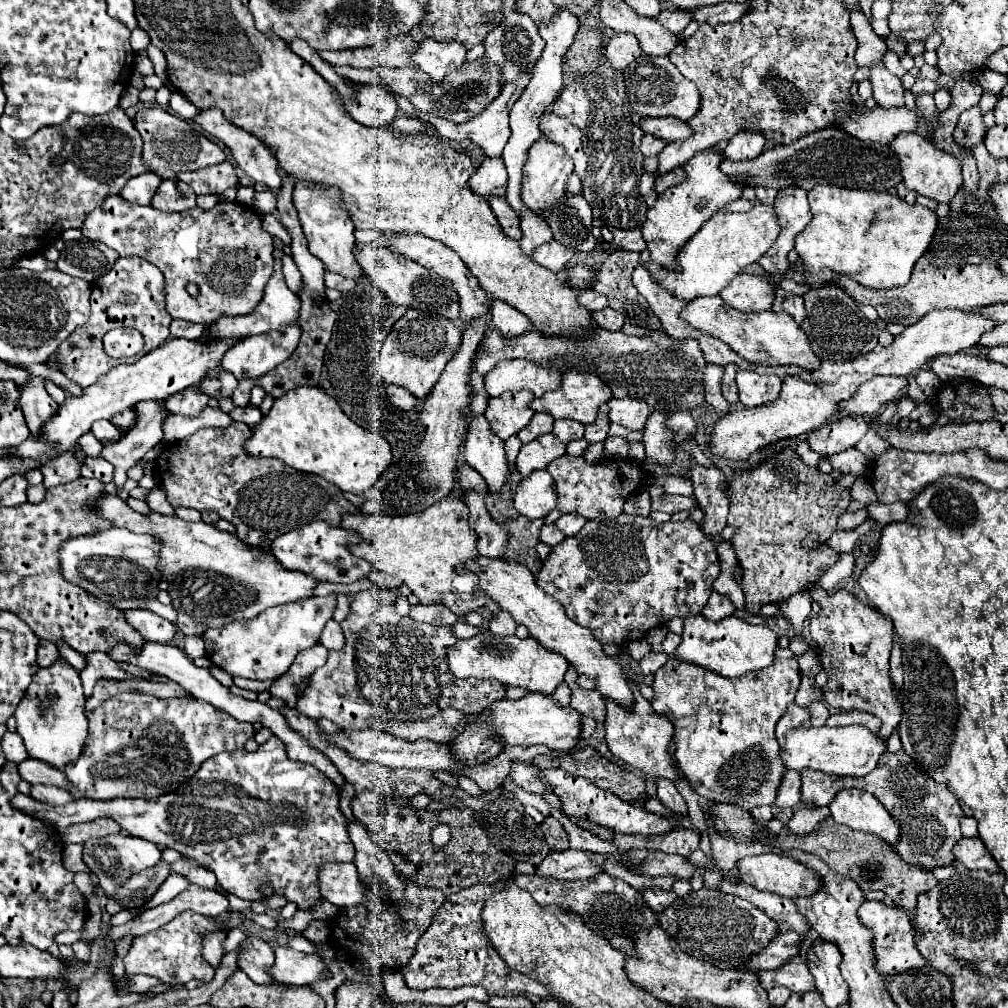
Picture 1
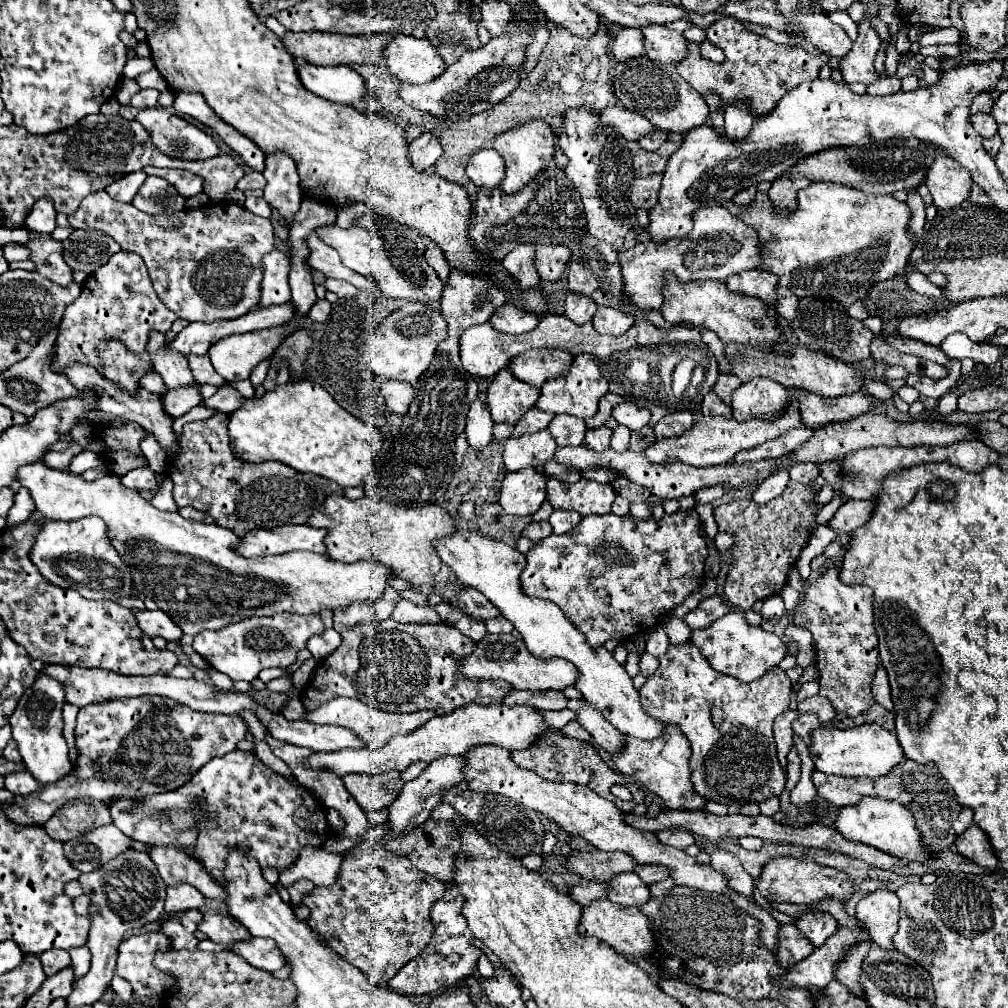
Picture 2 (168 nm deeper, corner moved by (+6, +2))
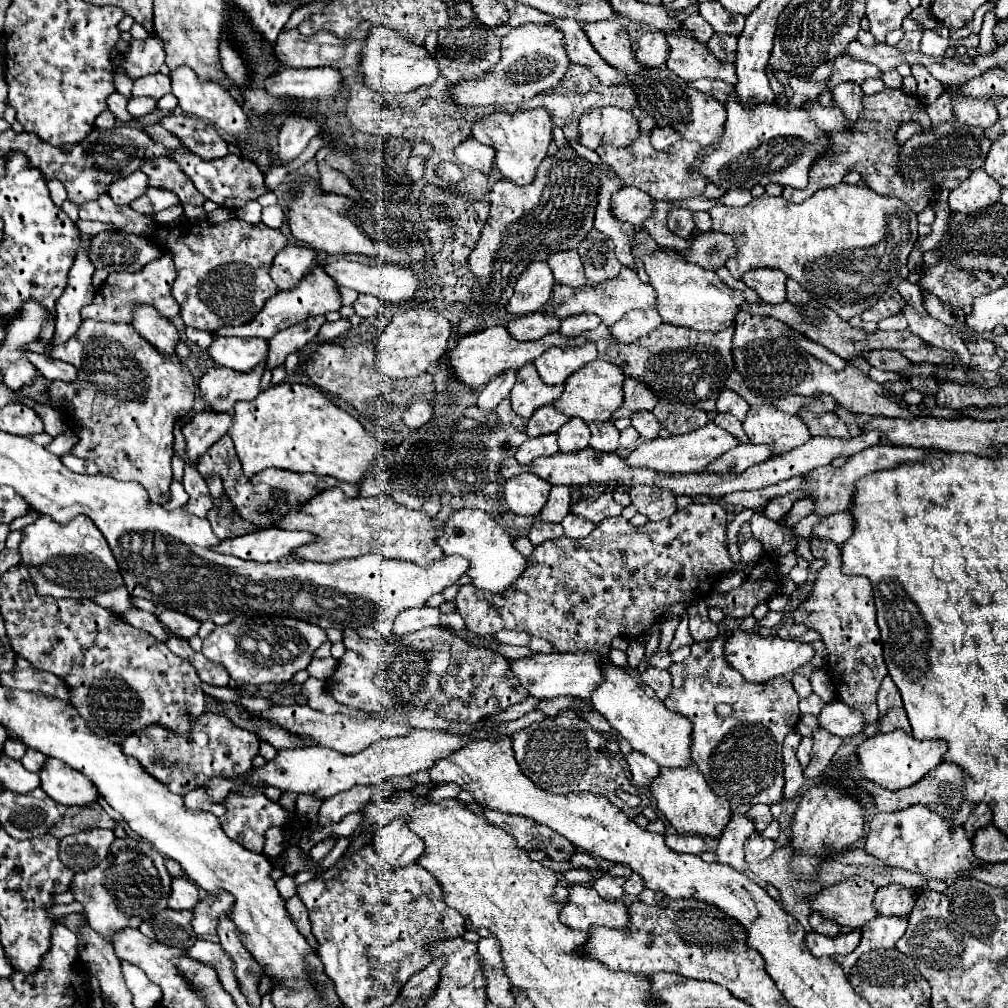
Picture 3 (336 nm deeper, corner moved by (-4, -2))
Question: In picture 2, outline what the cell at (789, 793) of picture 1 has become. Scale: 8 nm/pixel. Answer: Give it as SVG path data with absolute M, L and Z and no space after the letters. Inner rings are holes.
M796 746L788 752L788 768L786 768L786 790L792 790L800 780L800 756Z

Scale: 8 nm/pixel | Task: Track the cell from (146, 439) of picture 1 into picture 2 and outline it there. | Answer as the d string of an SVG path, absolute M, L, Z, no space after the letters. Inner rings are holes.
M192 384L192 388L176 388L176 390L168 390L164 402L164 410L168 416L178 418L182 414L186 414L190 408L198 406L202 402L200 396L200 384Z

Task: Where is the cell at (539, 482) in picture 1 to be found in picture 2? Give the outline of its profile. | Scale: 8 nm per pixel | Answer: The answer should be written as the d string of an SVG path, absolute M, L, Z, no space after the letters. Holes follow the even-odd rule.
M522 468L520 472L508 472L502 480L498 504L512 516L534 514L542 502L546 488L546 476L536 468Z

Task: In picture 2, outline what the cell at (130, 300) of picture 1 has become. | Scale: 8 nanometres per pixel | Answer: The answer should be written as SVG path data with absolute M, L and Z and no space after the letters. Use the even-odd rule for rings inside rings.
M120 250L112 256L112 260L108 260L106 266L86 278L82 284L82 294L66 308L64 320L60 322L60 336L56 340L52 370L60 372L64 366L74 362L96 366L100 362L96 358L96 344L100 340L116 338L124 342L128 350L142 354L148 342L148 332L168 332L174 320L176 314L168 312L168 308L160 304L160 298L154 292L144 260L134 252Z

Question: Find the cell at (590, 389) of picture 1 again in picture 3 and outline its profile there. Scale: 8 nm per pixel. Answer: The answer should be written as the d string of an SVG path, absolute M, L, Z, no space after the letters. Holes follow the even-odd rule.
M594 360L584 364L578 372L574 372L566 382L564 382L564 392L562 396L554 402L554 408L558 412L570 416L570 418L582 418L584 422L606 422L614 414L614 410L620 408L622 404L622 370L616 364Z

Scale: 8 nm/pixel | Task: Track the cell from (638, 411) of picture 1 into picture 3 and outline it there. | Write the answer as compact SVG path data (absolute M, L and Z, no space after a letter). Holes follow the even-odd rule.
M634 412L632 414L632 428L646 440L654 440L658 436L660 424L652 412Z

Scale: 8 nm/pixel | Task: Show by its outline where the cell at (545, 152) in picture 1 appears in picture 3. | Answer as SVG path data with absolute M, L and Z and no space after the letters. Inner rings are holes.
M534 108L526 112L494 112L474 124L472 136L496 150L496 168L502 176L518 186L528 186L534 182L540 162L548 156L548 146L552 142L552 120L546 110Z

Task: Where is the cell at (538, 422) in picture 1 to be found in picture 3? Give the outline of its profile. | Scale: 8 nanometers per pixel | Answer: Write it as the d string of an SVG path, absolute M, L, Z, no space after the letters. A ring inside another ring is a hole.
M542 406L534 416L528 420L528 436L538 438L542 434L554 434L560 430L562 424L566 424L570 418L558 412L554 406Z

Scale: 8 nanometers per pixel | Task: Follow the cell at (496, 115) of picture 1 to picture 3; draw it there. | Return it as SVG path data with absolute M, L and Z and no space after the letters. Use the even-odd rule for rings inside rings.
M412 156L408 160L408 166L406 166L406 176L412 182L418 182L424 176L424 164L426 164L426 158L424 156Z

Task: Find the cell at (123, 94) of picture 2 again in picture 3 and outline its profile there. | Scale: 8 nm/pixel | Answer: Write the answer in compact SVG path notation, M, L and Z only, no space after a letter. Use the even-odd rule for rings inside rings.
M120 70L120 74L116 72L114 84L116 84L116 90L118 90L122 96L126 96L126 98L132 98L132 84L134 84L134 80L132 80L130 76L126 76L126 74Z

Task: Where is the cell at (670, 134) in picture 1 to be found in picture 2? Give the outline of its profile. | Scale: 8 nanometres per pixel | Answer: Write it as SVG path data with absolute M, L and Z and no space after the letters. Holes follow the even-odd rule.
M610 106L600 110L600 126L610 126L616 132L622 134L626 140L638 140L640 136L646 136L654 132L656 128L638 112L632 112L624 106Z

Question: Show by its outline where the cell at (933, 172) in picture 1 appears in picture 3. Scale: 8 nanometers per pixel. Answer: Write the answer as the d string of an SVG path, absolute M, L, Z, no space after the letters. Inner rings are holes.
M978 168L958 188L950 192L948 204L950 204L950 210L974 214L998 202L1000 190L1002 190L1000 184L992 176L988 176L982 168Z

